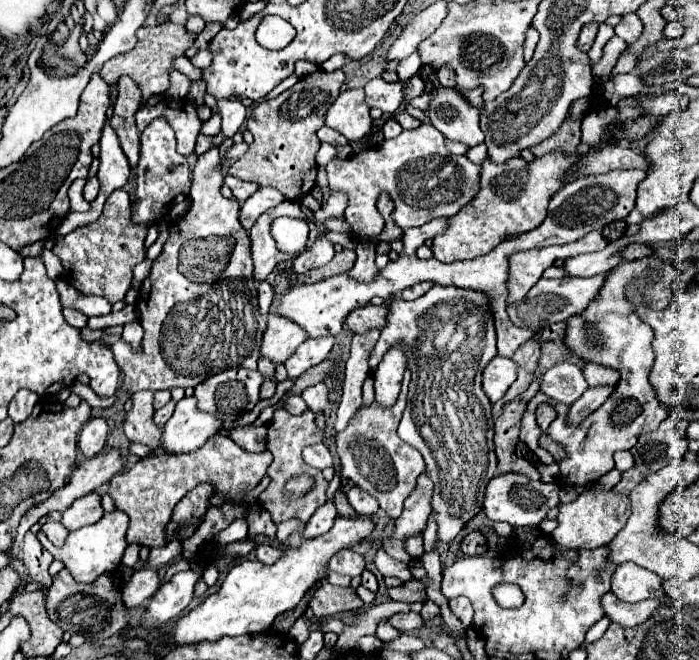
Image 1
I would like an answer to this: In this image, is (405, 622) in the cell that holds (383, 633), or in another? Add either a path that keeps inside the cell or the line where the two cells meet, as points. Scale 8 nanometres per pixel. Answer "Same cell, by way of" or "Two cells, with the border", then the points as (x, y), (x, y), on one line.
Two cells, with the border (389, 618), (391, 625), (393, 625), (393, 627), (395, 627), (395, 629), (398, 629), (400, 632)

